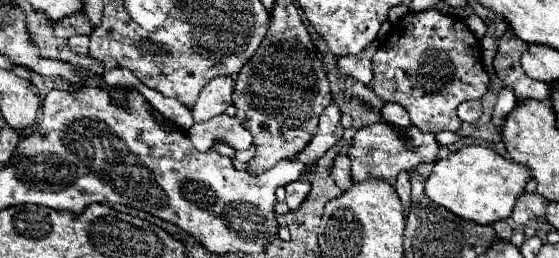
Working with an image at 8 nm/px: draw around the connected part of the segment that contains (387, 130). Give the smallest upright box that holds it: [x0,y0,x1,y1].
[348,121,440,183]

